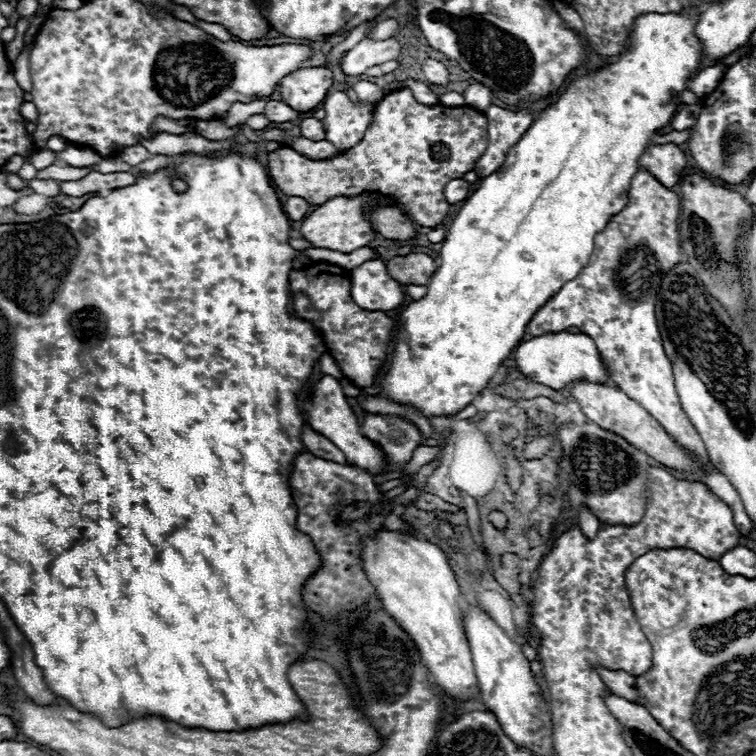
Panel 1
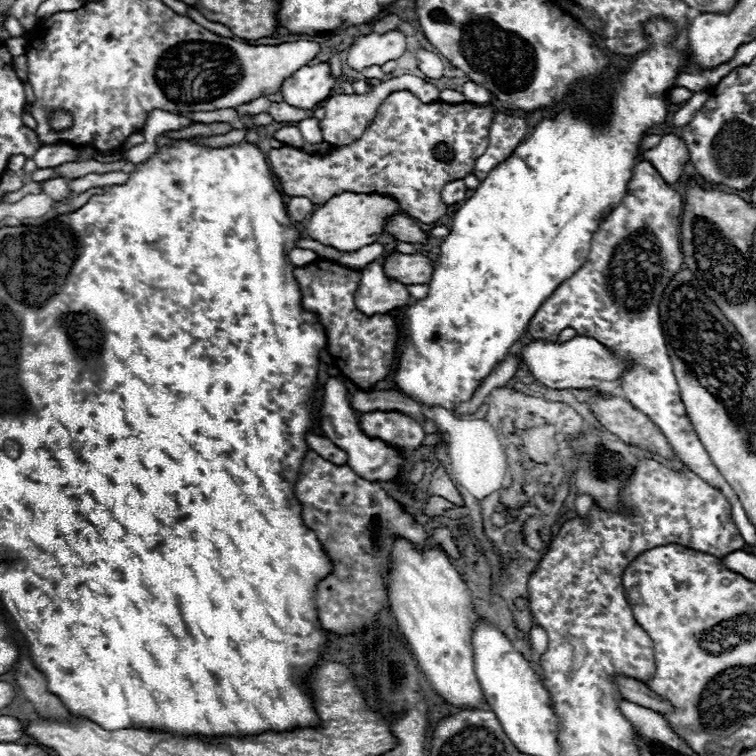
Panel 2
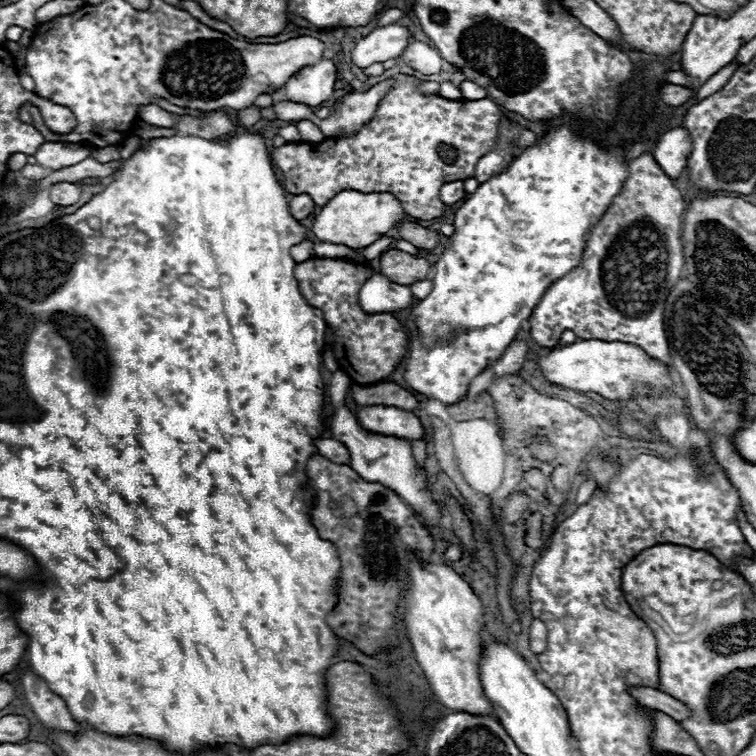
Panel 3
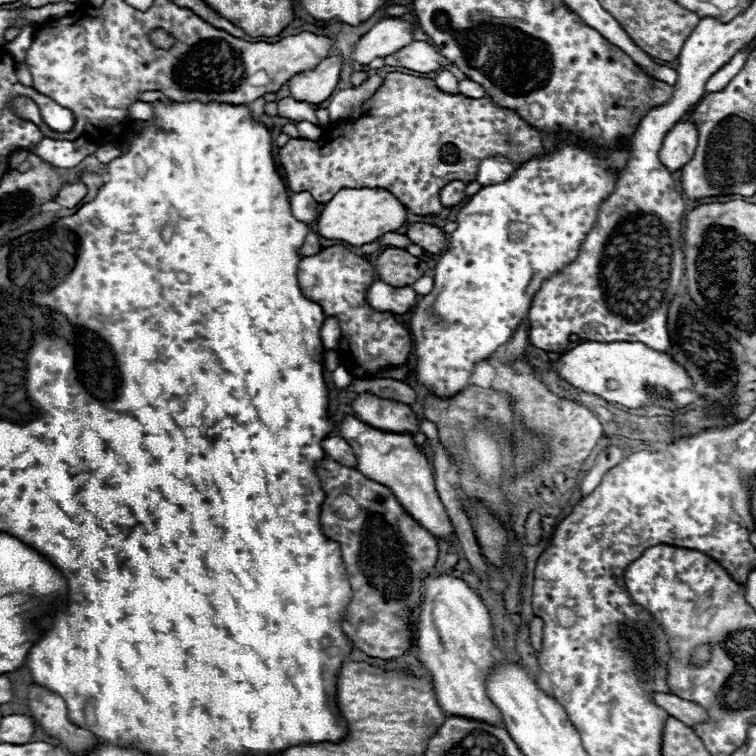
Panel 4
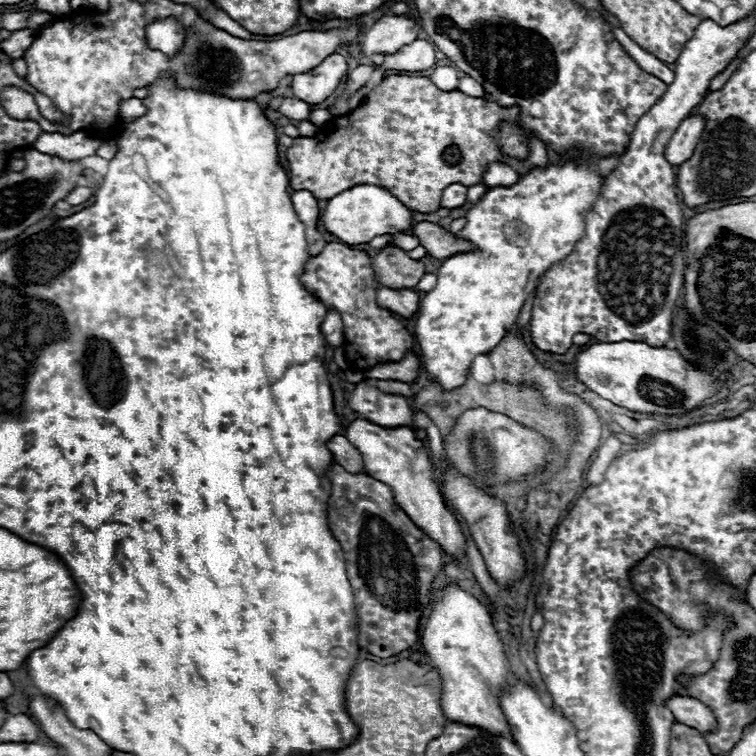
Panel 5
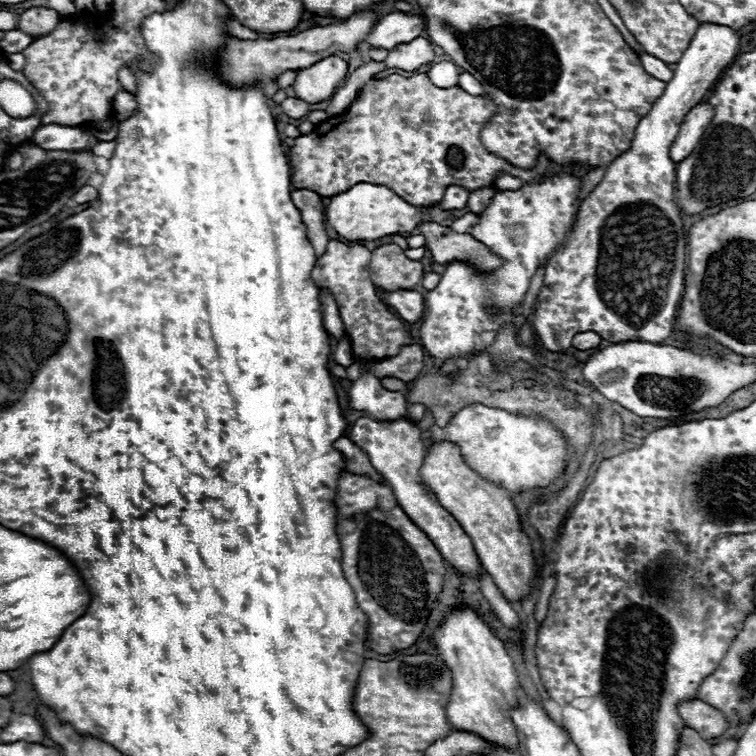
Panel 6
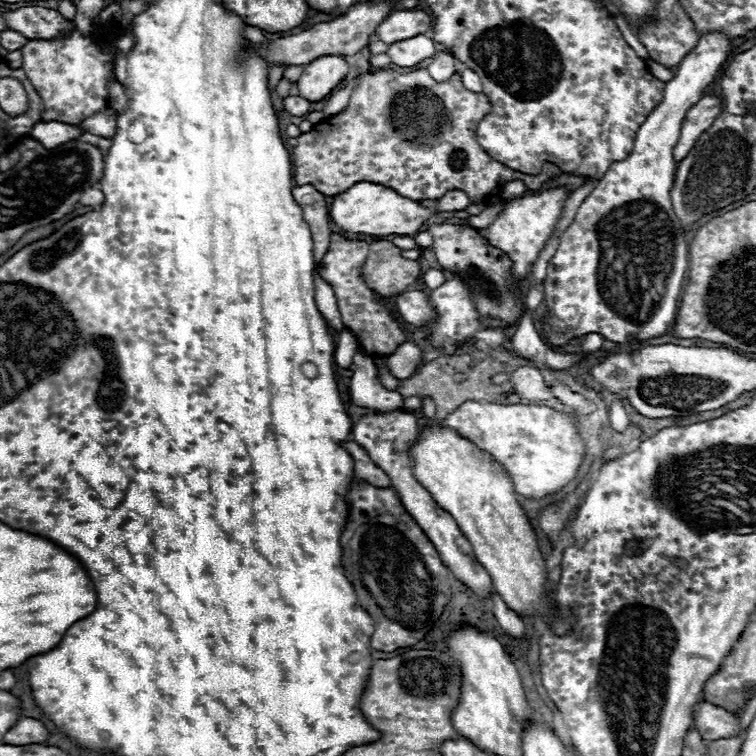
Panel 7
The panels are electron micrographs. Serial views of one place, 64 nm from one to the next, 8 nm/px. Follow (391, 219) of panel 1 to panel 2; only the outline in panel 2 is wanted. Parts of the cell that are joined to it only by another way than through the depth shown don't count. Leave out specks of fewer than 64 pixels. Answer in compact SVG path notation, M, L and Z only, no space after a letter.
M400 212L396 216L392 216L392 220L386 226L386 232L390 232L392 236L396 236L402 242L428 244L428 234L420 226L416 226L410 218L400 214Z

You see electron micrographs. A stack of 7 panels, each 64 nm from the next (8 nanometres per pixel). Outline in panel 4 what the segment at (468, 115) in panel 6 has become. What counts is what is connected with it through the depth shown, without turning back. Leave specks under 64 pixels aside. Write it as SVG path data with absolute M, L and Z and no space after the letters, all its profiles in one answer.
M392 72L384 78L382 86L372 96L372 108L358 120L340 120L334 128L326 130L320 140L292 138L278 150L284 168L286 186L292 192L310 192L316 202L326 204L340 188L388 188L408 212L428 216L442 212L440 190L452 180L476 180L478 166L484 158L506 156L514 166L544 154L540 134L530 128L516 110L500 108L490 98L468 98L462 94L446 94L436 88L430 78L416 78Z

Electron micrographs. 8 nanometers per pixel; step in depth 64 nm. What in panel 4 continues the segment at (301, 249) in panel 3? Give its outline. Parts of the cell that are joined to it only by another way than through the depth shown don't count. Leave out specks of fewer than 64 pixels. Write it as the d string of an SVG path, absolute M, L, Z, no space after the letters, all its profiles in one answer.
M308 232L308 236L306 236L306 242L304 242L304 246L302 246L302 256L314 256L316 252L320 252L322 250L322 246L320 246L320 236L318 236L318 232Z

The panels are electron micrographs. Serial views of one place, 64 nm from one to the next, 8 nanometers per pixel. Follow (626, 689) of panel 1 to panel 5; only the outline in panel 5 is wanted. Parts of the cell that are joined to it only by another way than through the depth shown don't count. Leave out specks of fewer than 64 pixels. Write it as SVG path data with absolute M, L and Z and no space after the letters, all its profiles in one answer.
M676 696L676 698L668 700L666 706L672 710L672 714L676 716L678 722L698 730L700 734L708 734L718 728L718 720L716 720L714 712L696 698Z

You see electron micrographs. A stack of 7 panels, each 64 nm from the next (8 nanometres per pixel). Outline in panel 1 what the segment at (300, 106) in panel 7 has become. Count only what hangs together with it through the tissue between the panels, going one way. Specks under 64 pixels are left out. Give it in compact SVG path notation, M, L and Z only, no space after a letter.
M276 100L266 102L264 116L266 116L270 122L292 122L292 120L302 118L300 112L292 110L288 104L284 104L284 102L276 102Z

